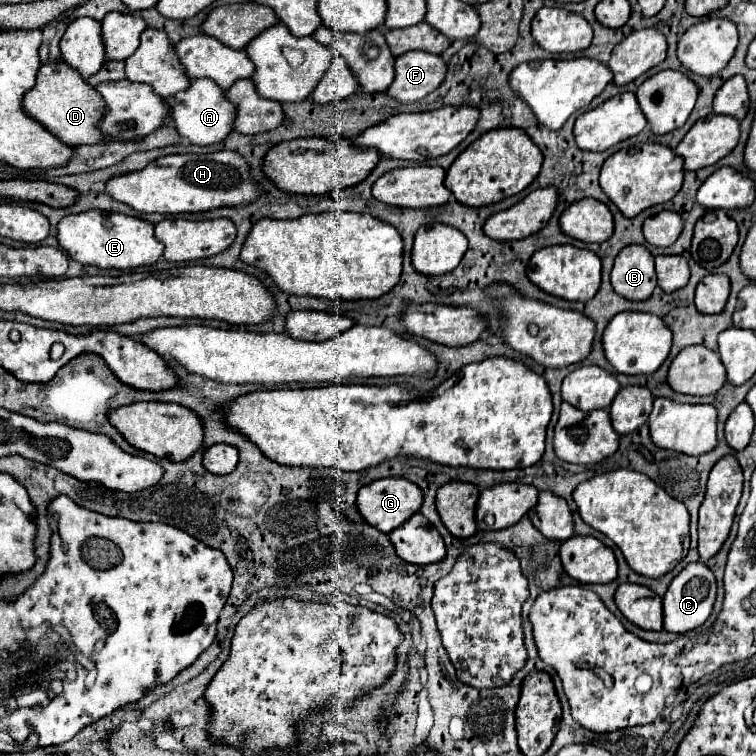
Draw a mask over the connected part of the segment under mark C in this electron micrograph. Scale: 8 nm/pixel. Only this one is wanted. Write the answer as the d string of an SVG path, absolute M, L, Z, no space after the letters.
M703 562L687 564L669 584L667 594L663 596L663 626L667 632L675 634L685 634L691 632L693 628L701 626L713 612L715 604L715 594L717 594L717 580L711 568Z

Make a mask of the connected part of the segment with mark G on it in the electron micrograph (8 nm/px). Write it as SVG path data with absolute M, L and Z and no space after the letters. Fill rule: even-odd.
M383 478L363 486L357 494L357 508L361 516L381 532L393 532L397 526L401 526L413 514L417 514L421 510L421 504L423 504L421 488L405 478Z

